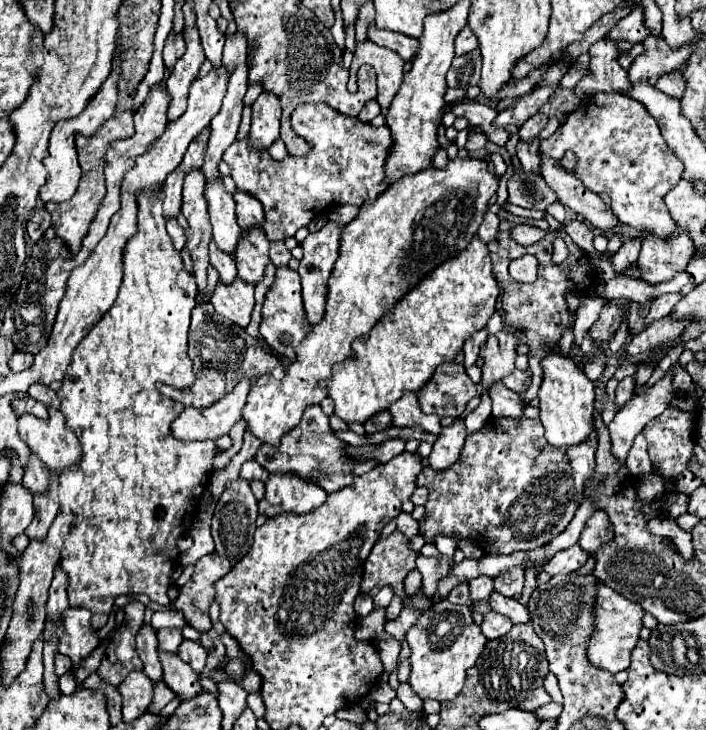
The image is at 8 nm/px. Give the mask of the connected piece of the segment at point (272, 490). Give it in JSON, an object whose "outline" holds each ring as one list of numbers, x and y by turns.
{"outline":[[269,475,265,487,267,493,259,501,259,513,267,517,287,511,305,515,327,501,327,493,323,493,323,489,299,479,297,475]]}

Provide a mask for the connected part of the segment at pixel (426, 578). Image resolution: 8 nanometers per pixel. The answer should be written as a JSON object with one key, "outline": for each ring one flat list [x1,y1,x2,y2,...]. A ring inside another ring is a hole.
{"outline":[[419,555,417,557,417,569,423,575,423,593,427,593,427,597,431,597,437,589,437,583,447,575,449,563,443,555,439,555,439,559]]}

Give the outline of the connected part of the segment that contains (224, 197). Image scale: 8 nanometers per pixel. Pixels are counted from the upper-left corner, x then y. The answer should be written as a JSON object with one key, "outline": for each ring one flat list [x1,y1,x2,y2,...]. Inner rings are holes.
{"outline":[[223,181,207,183,205,199,209,205,209,219,213,225,213,241,223,253,235,259,235,249,243,235,235,221,235,201,231,195,225,193]]}

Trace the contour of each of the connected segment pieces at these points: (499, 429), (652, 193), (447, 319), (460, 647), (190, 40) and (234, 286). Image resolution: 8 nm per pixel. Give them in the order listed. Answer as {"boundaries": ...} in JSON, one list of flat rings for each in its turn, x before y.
{"boundaries":[[[491,419,483,429,467,437,463,453,455,465,443,473,425,465,419,473,417,479,429,489,425,517,419,521,419,535,425,537,427,543,435,543,437,535,453,537,457,543,469,539,475,541,487,555,537,549,559,535,575,515,583,499,583,485,587,477,591,477,591,469,595,469,595,451,595,433,591,433,587,443,565,449,547,443,539,419]],[[619,93,587,97,567,117,563,127,541,143,541,149,543,155,553,159,561,159,567,149,575,151,579,157,575,169,577,179,595,193,607,193,617,219,631,225,639,235,671,239,681,229,663,205,663,195,681,179,683,163,667,147,657,121,639,101,631,101,631,97]],[[475,237,465,251,439,265,425,281,409,291,395,305,391,317,383,317,371,329,367,343,355,341,355,361,335,365,329,383,335,415,345,423,363,425,377,413,387,411,387,405,403,397,403,393,419,393,441,363,455,361,463,353,463,341,485,329,495,313,499,285,491,269,489,251]],[[449,601,435,603,429,611,419,615,417,623,407,633,407,645,411,647,411,677,409,685,421,699,451,701,463,689,465,671,477,663,485,637,481,627,473,621,471,609,463,605,453,605]],[[185,1,183,13,185,13,185,31,183,31,183,37,185,37,185,43,187,43,187,51,175,63,173,73,167,77,167,91,171,93,171,105,167,109,169,121,179,119,185,113,189,85,193,83,193,79,199,73,201,63,205,61,203,47,201,47,199,33,197,33,197,25,195,25,195,7,191,5,191,1]],[[237,279,231,285,219,283,211,297,211,303,219,315,223,315,229,321,233,321,235,325,247,329,247,325,251,323,253,307,255,307,253,285,247,285,241,279]]]}

